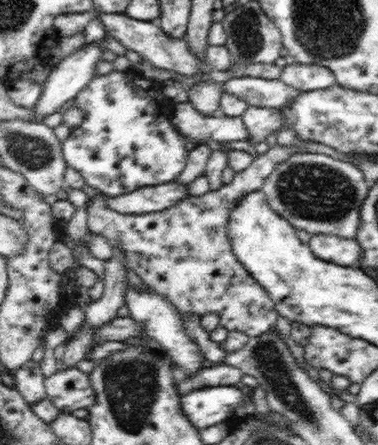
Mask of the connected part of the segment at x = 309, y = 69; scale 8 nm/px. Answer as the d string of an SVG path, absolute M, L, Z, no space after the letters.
M293 61L282 69L279 79L301 92L324 90L337 84L334 73L325 66L316 64L300 64Z

